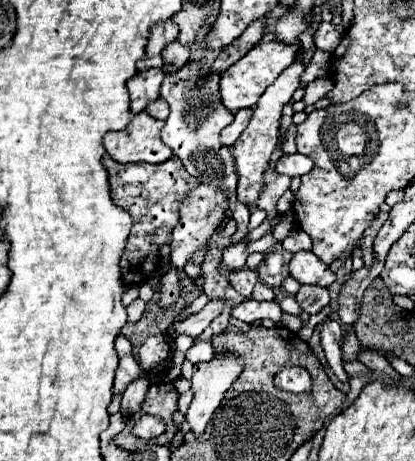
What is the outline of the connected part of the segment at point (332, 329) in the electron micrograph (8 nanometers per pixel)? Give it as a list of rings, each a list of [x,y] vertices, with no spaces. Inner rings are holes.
[[[324,318],[322,326],[320,326],[320,336],[322,336],[322,348],[326,352],[328,364],[332,366],[332,370],[336,372],[336,376],[346,382],[348,374],[342,368],[342,348],[340,348],[340,340],[342,340],[342,330],[340,324],[332,318]]]

